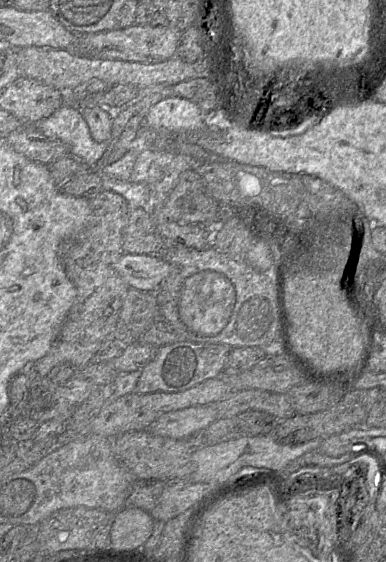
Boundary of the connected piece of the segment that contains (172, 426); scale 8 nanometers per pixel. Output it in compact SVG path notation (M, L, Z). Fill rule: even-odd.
M214 404L187 407L164 413L147 430L155 435L184 440L196 431L205 430L216 419L218 415Z

